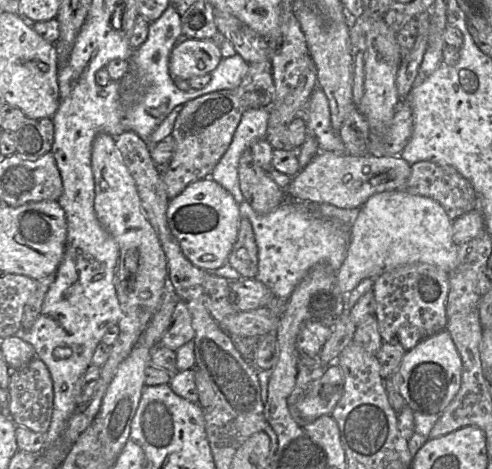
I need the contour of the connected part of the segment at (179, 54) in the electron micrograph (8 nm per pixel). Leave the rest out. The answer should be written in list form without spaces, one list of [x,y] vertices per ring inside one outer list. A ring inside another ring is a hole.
[[[187,39],[174,46],[169,57],[169,72],[173,79],[189,80],[210,74],[220,63],[220,48],[212,39]]]

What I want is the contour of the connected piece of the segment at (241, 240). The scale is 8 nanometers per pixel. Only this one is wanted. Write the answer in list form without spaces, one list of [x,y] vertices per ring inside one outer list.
[[[241,217],[236,242],[227,262],[243,278],[255,278],[258,270],[258,249],[249,219]]]

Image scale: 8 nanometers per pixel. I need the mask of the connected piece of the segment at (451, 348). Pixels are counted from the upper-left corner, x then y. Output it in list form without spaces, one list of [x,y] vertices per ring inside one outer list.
[[[441,330],[407,350],[392,380],[413,412],[440,415],[460,389],[462,360],[450,333]]]

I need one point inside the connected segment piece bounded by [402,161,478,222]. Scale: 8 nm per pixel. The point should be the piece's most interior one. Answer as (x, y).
(444, 184)

